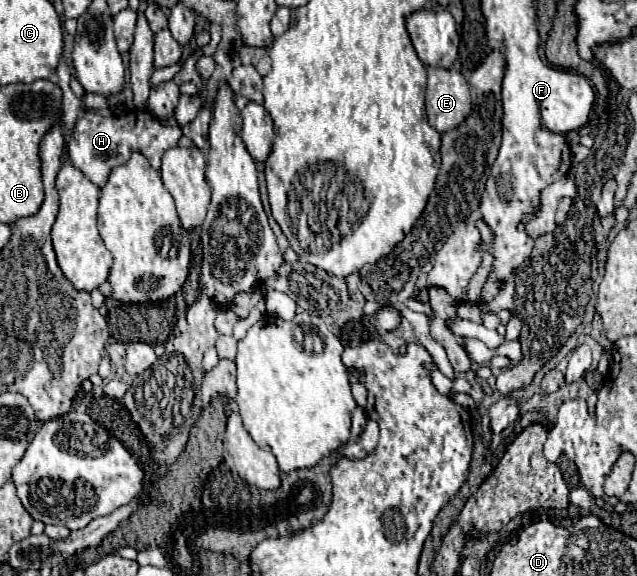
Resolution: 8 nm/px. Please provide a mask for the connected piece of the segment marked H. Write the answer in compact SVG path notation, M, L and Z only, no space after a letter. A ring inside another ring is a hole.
M88 111L74 127L74 133L68 141L68 153L72 165L78 167L94 185L102 187L104 181L108 179L108 173L124 165L124 161L128 161L128 157L134 151L142 153L154 169L160 169L162 153L170 147L176 147L180 137L182 137L182 129L178 125L174 127L164 125L160 119L156 119L146 111L128 111L118 117L116 115L102 117L98 113Z

